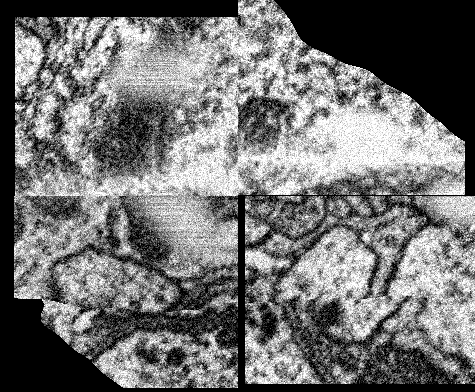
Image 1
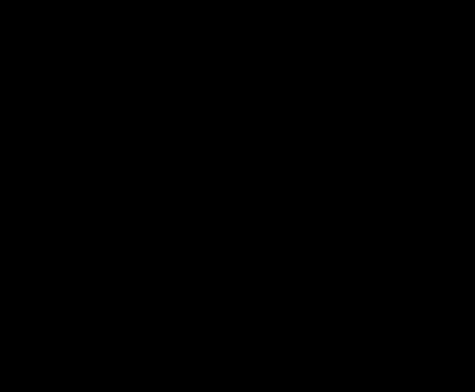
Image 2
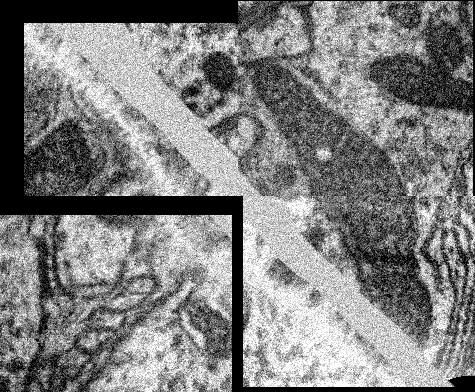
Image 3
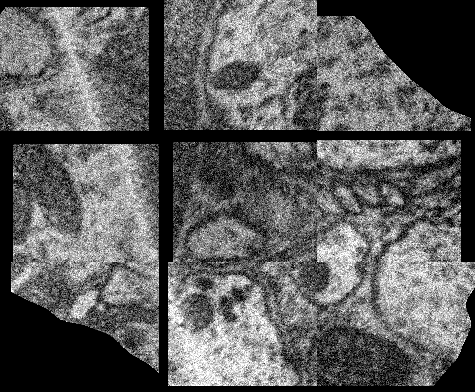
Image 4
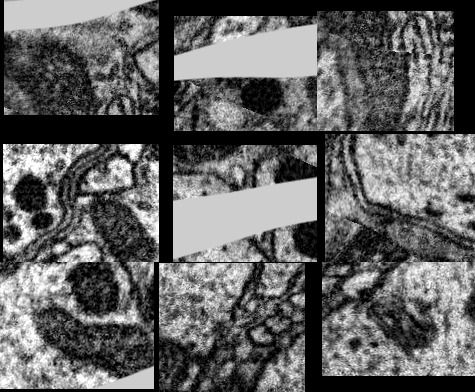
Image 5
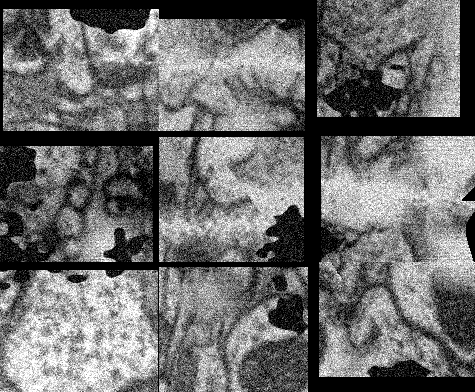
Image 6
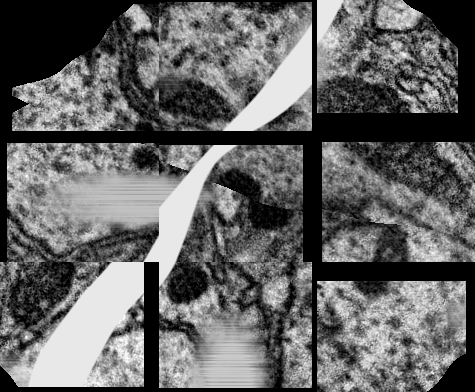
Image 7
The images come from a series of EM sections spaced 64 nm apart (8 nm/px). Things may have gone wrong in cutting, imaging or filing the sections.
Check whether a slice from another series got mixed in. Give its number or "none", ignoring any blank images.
6

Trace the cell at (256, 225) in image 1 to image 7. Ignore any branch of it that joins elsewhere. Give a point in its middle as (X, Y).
(185, 158)

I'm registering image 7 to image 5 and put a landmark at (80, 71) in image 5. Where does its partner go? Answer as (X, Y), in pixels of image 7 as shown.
(345, 78)

